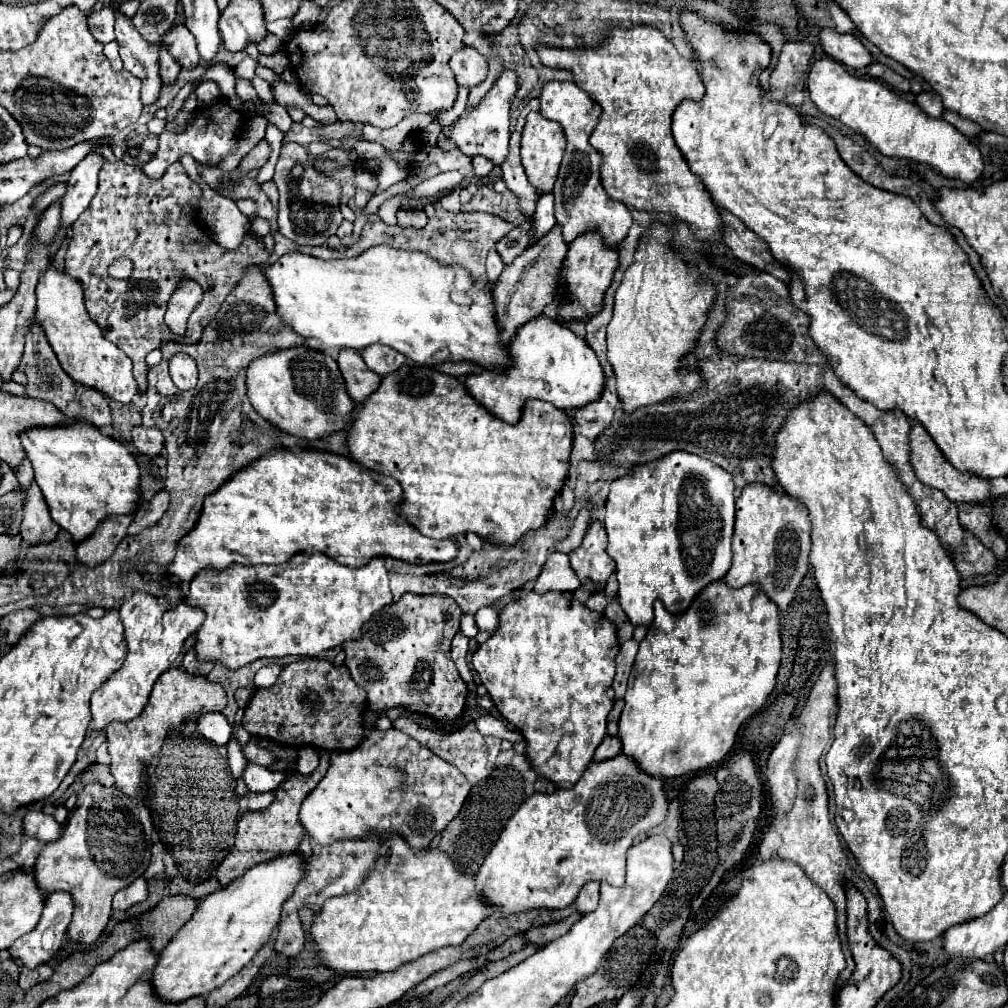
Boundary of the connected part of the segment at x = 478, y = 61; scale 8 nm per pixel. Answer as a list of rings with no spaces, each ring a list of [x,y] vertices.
[[[463,45],[461,49],[453,51],[449,65],[461,87],[475,87],[487,77],[487,59],[471,45]]]

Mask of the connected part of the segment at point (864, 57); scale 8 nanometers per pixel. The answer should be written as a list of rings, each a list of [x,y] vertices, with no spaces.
[[[821,29],[819,31],[819,43],[827,57],[843,63],[851,69],[863,69],[873,63],[871,53],[865,49],[865,45],[851,33],[837,33],[833,29]]]

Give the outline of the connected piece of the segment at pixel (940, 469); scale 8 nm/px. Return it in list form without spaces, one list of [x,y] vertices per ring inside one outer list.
[[[913,423],[911,433],[909,433],[909,461],[911,467],[915,469],[915,475],[929,487],[939,489],[945,493],[945,497],[953,503],[983,503],[989,499],[989,481],[977,477],[977,475],[969,475],[969,473],[961,473],[957,471],[941,453],[939,447],[931,441],[929,433],[925,431],[923,425]]]

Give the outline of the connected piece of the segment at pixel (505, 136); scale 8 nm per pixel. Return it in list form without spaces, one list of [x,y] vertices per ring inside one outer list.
[[[505,69],[501,77],[495,81],[495,85],[489,89],[489,93],[479,101],[477,107],[465,109],[451,125],[443,127],[443,135],[455,143],[457,149],[461,149],[467,157],[489,157],[495,165],[499,165],[505,159],[505,153],[509,153],[509,111],[511,101],[515,99],[519,89],[519,77],[513,69]]]

